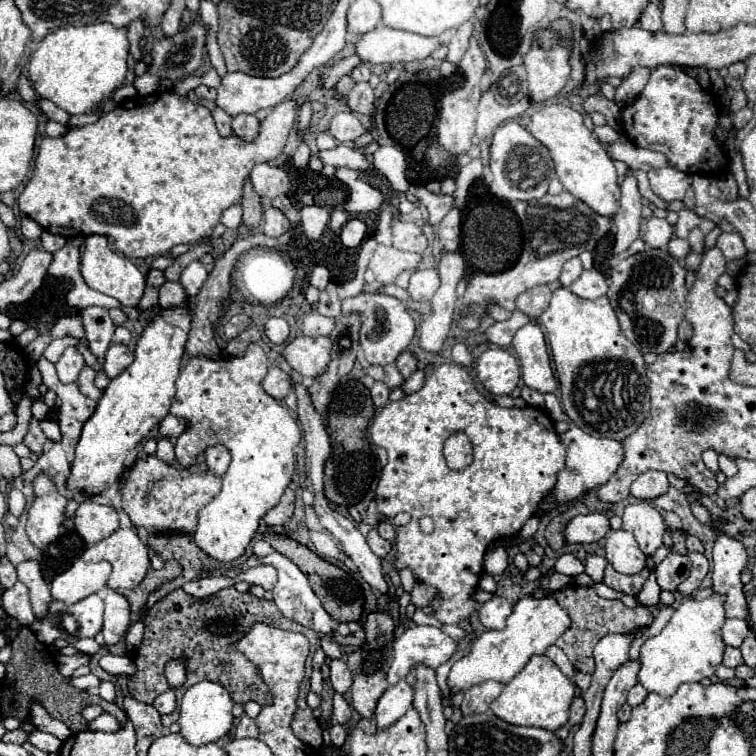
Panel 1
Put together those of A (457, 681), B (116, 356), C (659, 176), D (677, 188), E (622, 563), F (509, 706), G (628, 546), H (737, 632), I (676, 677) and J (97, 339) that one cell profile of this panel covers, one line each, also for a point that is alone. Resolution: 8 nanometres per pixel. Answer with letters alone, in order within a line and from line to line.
A
B
C D
E G
F
H
I
J

